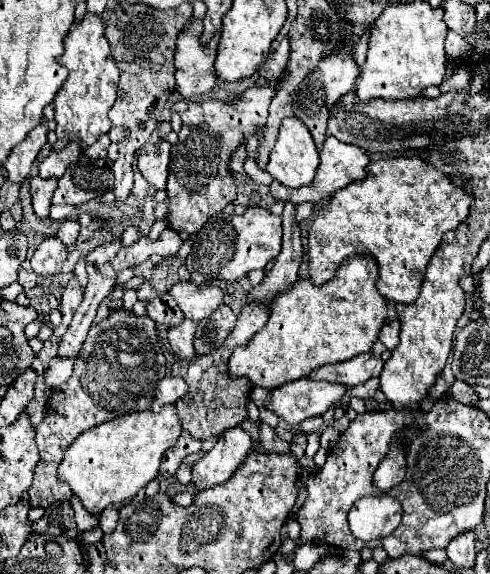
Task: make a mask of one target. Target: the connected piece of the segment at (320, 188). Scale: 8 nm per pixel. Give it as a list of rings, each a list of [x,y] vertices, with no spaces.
[[[328,137],[324,147],[322,147],[322,153],[320,153],[320,165],[318,165],[318,171],[316,171],[316,177],[310,185],[302,185],[300,189],[290,189],[278,181],[272,181],[270,185],[270,193],[274,199],[280,199],[280,201],[292,201],[292,203],[304,203],[304,201],[322,201],[326,197],[330,197],[334,191],[342,189],[344,185],[350,185],[362,177],[366,177],[366,165],[370,163],[370,155],[364,151],[364,149],[358,149],[358,145],[346,145],[342,141],[338,141],[336,137]]]

